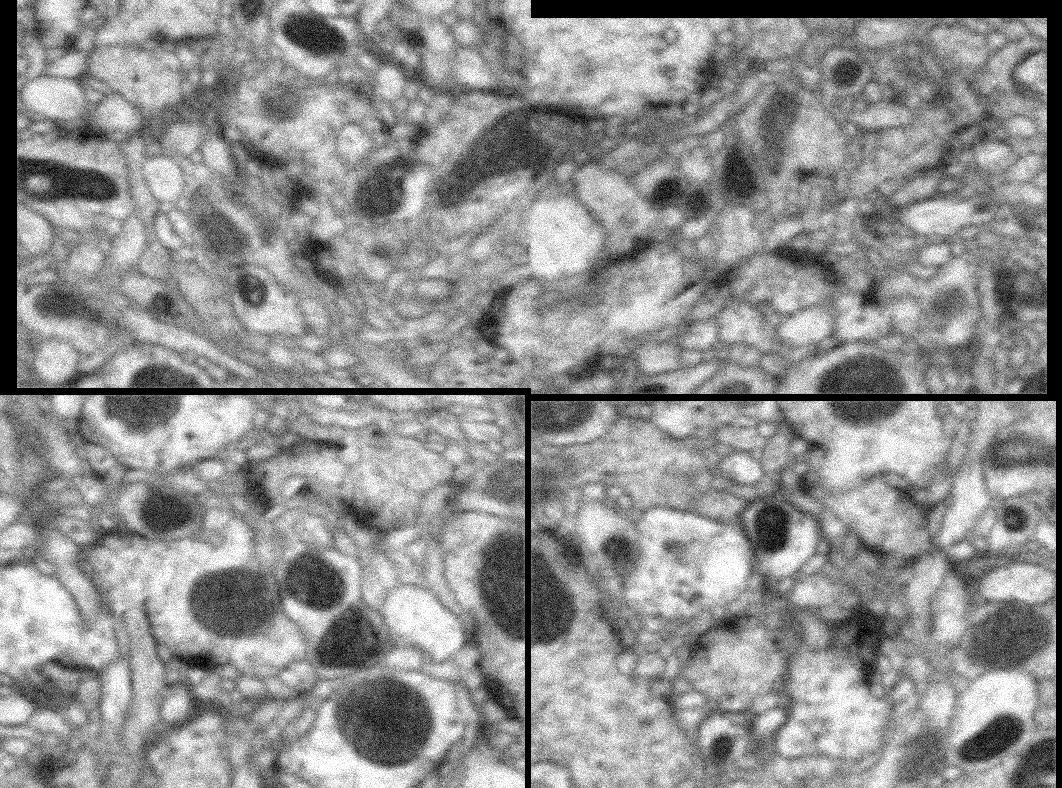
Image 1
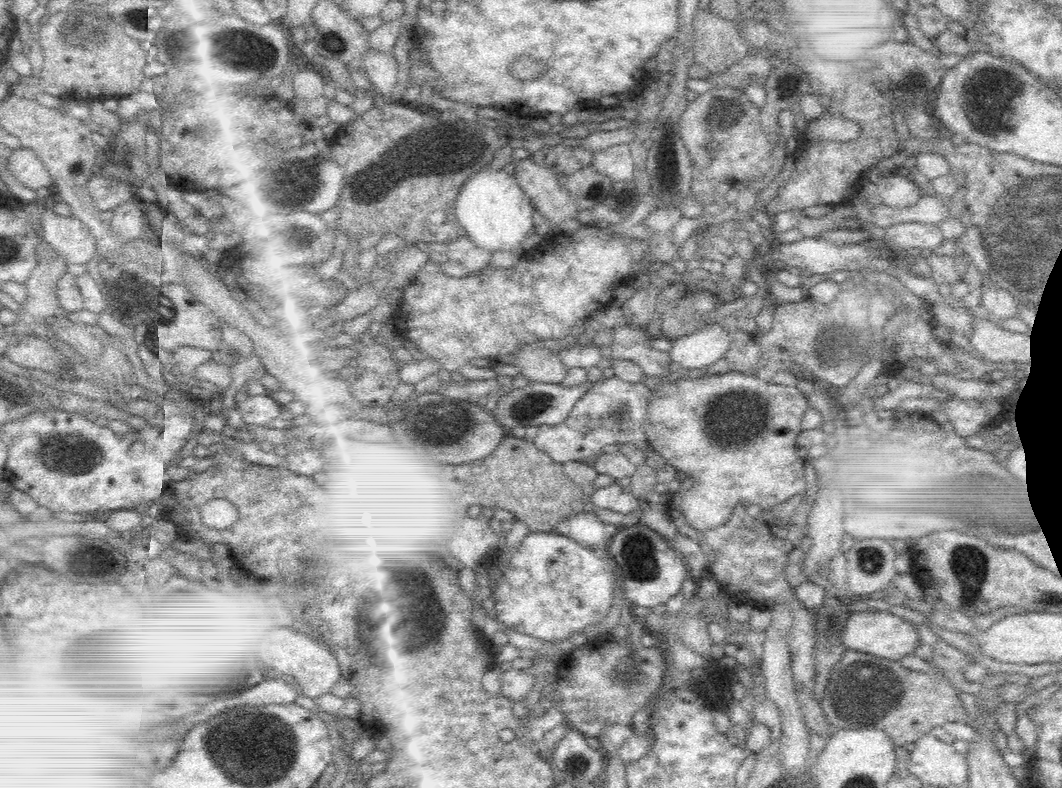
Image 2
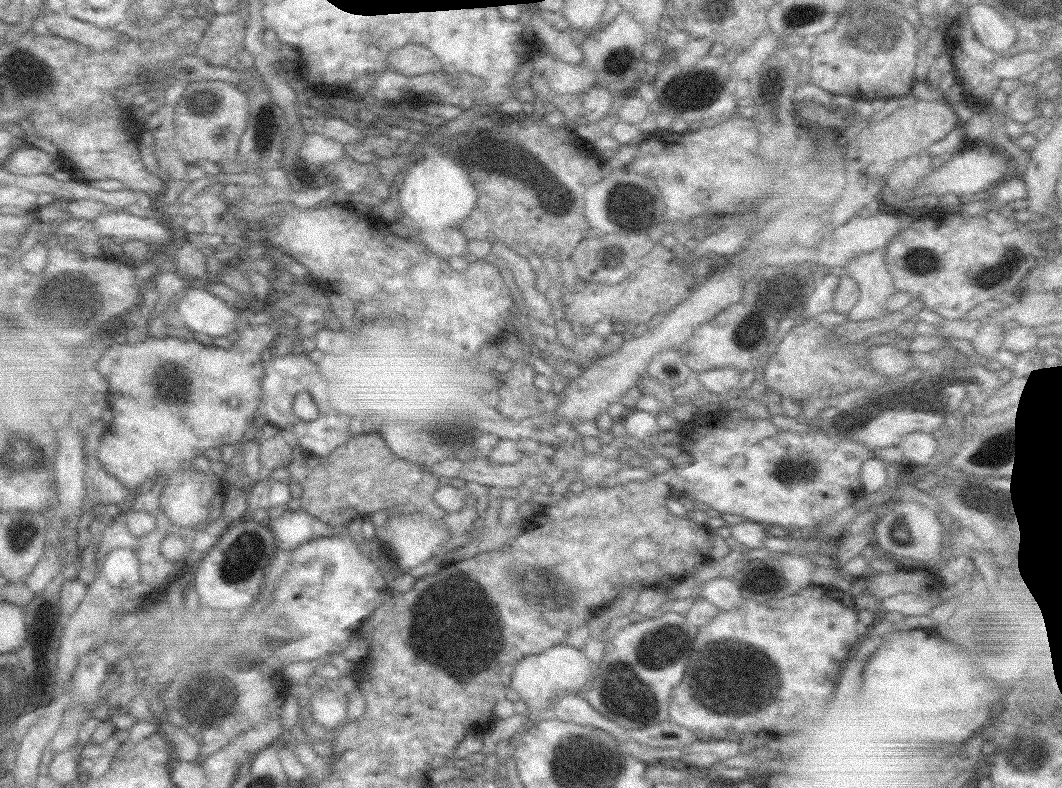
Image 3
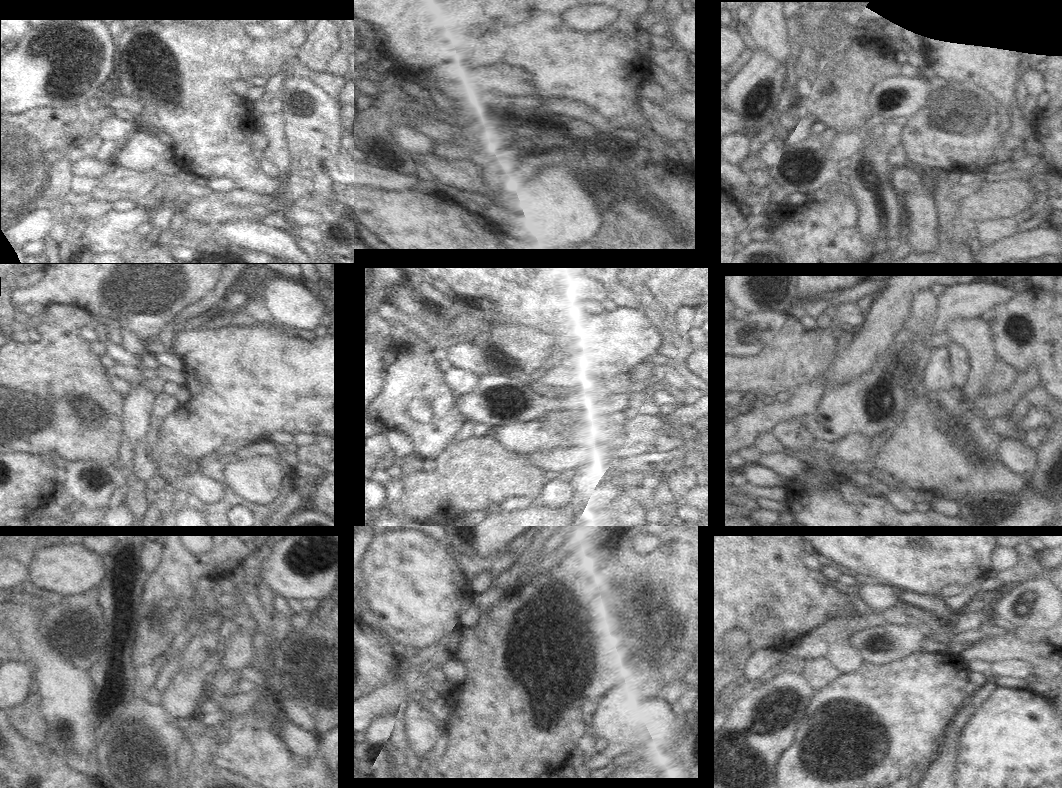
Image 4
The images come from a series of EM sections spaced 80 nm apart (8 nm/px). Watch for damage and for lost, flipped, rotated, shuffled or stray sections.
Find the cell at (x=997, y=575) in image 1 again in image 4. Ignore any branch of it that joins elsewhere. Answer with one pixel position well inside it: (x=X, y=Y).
(x=67, y=570)

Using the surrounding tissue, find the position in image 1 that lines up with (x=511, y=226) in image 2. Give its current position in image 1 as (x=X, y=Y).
(x=576, y=241)

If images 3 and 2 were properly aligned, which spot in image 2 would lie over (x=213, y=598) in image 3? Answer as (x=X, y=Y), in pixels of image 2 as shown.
(x=668, y=594)

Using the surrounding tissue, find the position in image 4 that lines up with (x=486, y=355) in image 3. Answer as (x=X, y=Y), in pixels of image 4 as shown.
(x=627, y=385)

